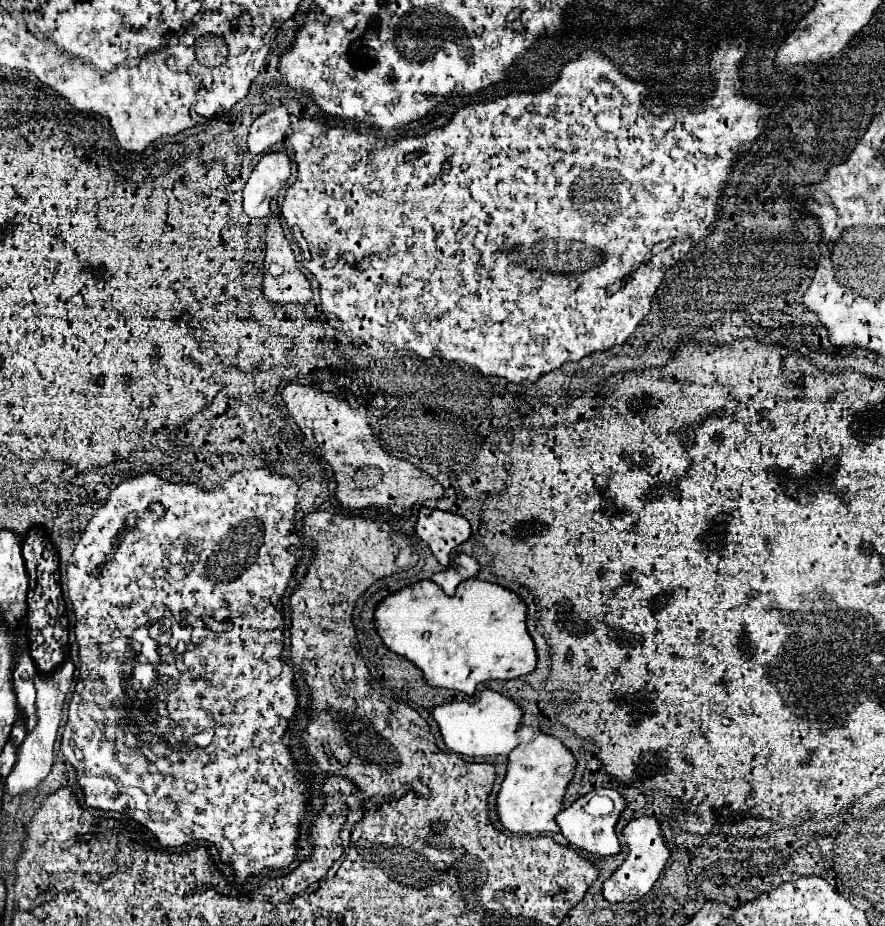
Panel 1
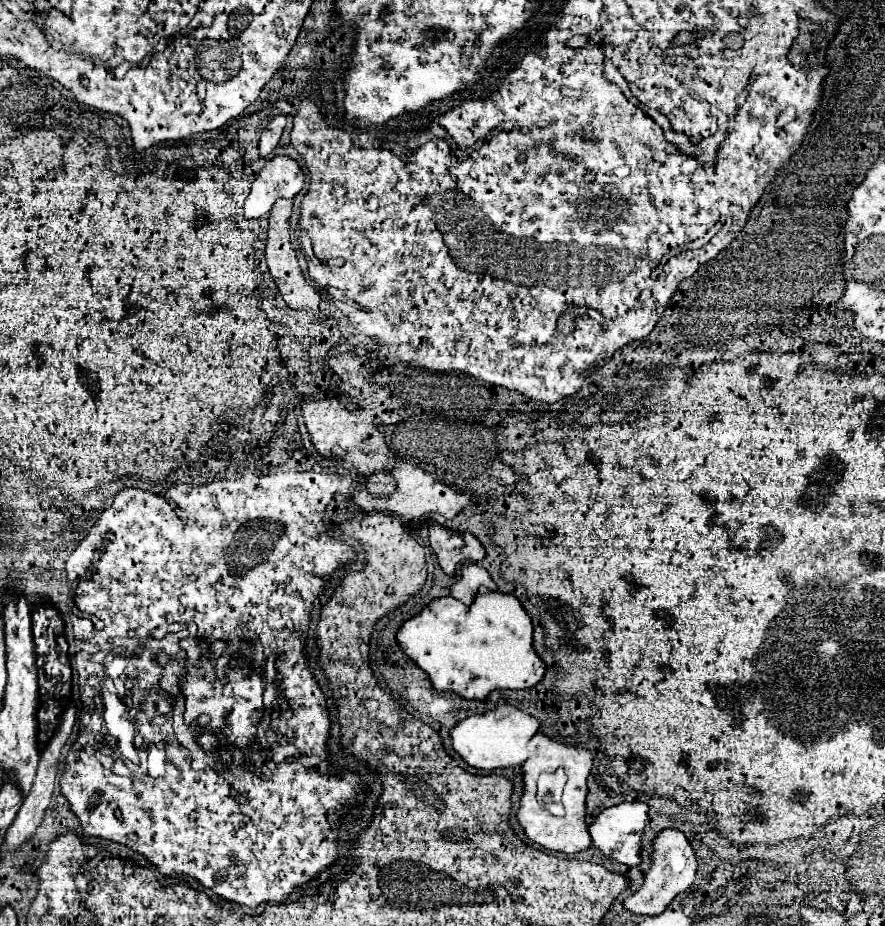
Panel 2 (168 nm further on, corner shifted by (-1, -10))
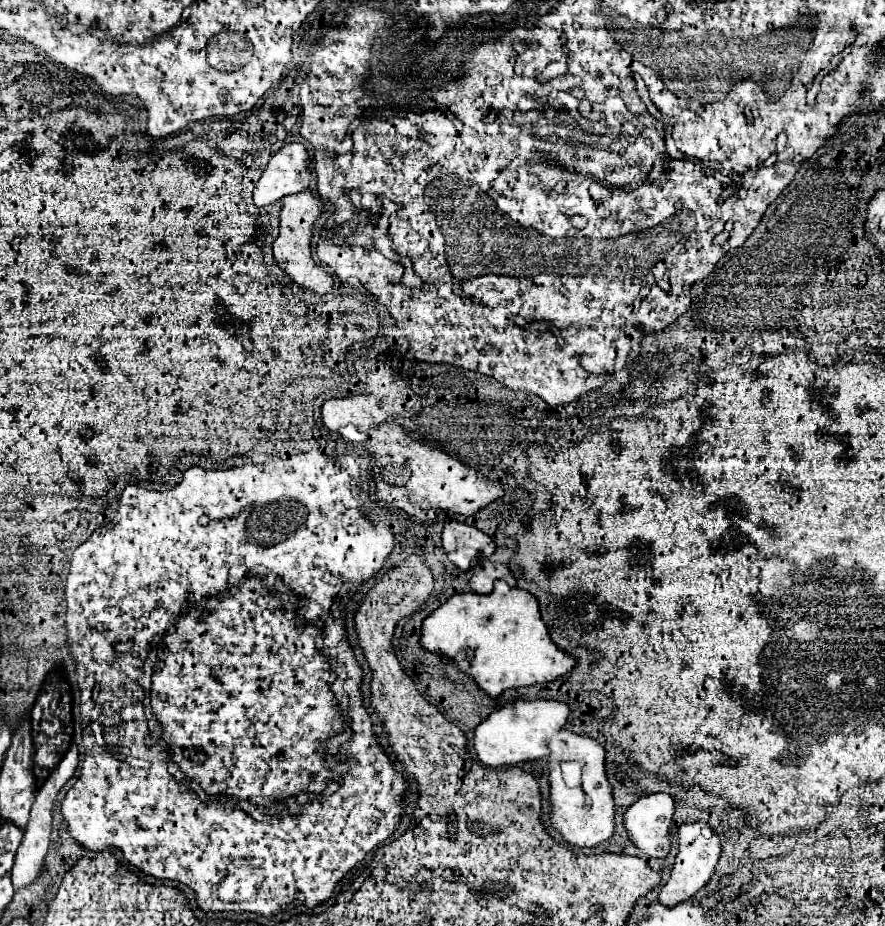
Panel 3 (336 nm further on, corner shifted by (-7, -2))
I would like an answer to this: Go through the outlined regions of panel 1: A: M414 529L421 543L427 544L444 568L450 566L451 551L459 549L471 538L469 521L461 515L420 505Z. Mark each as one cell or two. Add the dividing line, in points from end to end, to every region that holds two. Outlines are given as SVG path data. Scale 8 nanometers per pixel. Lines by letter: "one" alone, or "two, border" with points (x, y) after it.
A: one

